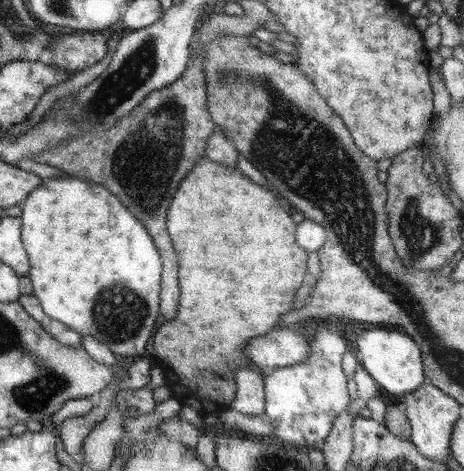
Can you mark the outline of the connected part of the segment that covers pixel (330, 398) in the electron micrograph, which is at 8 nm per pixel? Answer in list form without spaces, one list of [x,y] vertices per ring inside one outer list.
[[[319,322],[316,327],[316,332],[311,340],[311,353],[302,364],[296,364],[294,366],[287,366],[286,368],[278,368],[273,369],[268,372],[267,376],[264,377],[264,388],[265,388],[265,414],[266,417],[272,421],[274,424],[274,432],[271,436],[274,438],[278,438],[285,442],[286,444],[294,445],[294,446],[314,446],[319,449],[318,444],[322,443],[328,436],[330,436],[330,430],[332,430],[332,420],[335,420],[342,414],[344,408],[350,404],[350,396],[348,396],[348,388],[346,388],[346,384],[348,384],[348,378],[344,376],[344,372],[342,372],[342,356],[344,356],[344,352],[346,352],[346,348],[352,348],[352,346],[346,346],[346,342],[344,342],[344,338],[340,338],[334,330],[330,330],[330,328],[326,328],[326,326],[322,326],[324,322]]]

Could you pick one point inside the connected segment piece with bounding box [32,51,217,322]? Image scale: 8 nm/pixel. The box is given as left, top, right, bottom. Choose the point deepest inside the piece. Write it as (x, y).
(143, 158)

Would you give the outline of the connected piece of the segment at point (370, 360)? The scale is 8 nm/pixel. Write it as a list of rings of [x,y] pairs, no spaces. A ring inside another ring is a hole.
[[[376,326],[372,330],[364,330],[352,350],[359,366],[364,367],[376,384],[392,396],[410,394],[424,384],[426,365],[423,362],[422,348],[411,335],[394,328]]]

